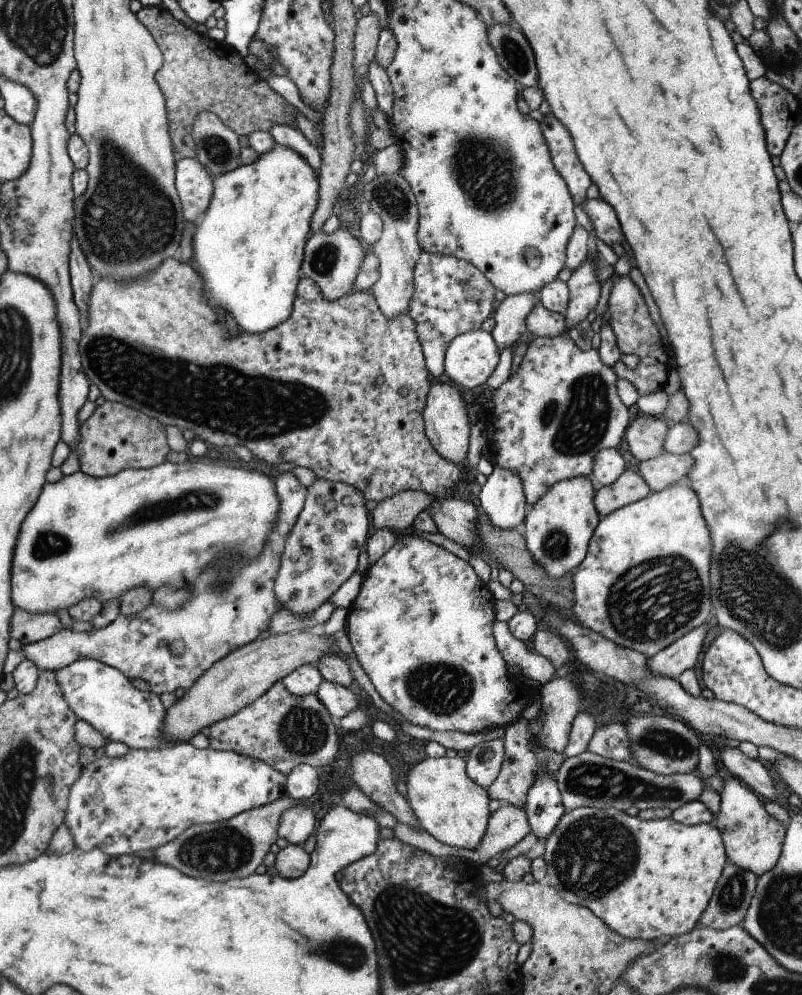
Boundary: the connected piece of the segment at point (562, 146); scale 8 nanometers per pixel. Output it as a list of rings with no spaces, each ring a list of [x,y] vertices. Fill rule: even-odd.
[[[550,114],[544,117],[541,129],[556,170],[567,182],[574,204],[580,205],[586,199],[586,192],[592,186],[592,180],[576,156],[570,132],[566,132],[566,128],[558,124]]]

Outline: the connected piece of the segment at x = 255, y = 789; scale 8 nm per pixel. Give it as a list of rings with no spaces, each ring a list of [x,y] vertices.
[[[190,743],[158,750],[128,749],[125,758],[111,759],[105,754],[84,767],[81,779],[73,784],[70,791],[64,822],[73,834],[76,849],[84,852],[102,849],[110,856],[118,856],[154,851],[195,824],[220,823],[281,799],[287,794],[287,784],[288,776],[274,765],[234,751],[198,749]]]

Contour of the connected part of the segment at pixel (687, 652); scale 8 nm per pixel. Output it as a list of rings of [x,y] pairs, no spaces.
[[[708,623],[696,627],[658,654],[647,658],[649,671],[677,679],[686,669],[692,669],[702,656]]]

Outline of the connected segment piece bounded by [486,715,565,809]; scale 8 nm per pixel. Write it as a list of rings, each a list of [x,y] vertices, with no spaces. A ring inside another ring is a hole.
[[[520,715],[510,723],[506,730],[502,732],[503,743],[505,746],[505,757],[499,772],[499,775],[493,780],[493,783],[486,789],[490,800],[492,798],[499,800],[501,804],[512,803],[514,806],[525,808],[527,801],[527,792],[532,783],[536,780],[535,776],[546,767],[549,771],[558,774],[558,768],[563,763],[565,756],[551,750],[538,749],[530,742],[528,732],[528,721]]]

